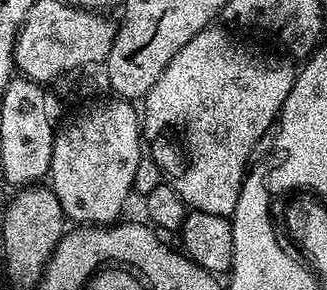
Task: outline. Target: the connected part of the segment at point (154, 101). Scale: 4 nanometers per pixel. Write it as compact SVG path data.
M216 27L201 30L170 58L142 101L142 126L150 126L152 120L154 142L168 142L177 136L170 142L176 164L162 172L187 207L231 217L250 168L250 152L262 134L273 131L297 69L292 68L291 59L255 52L239 44L227 27Z

